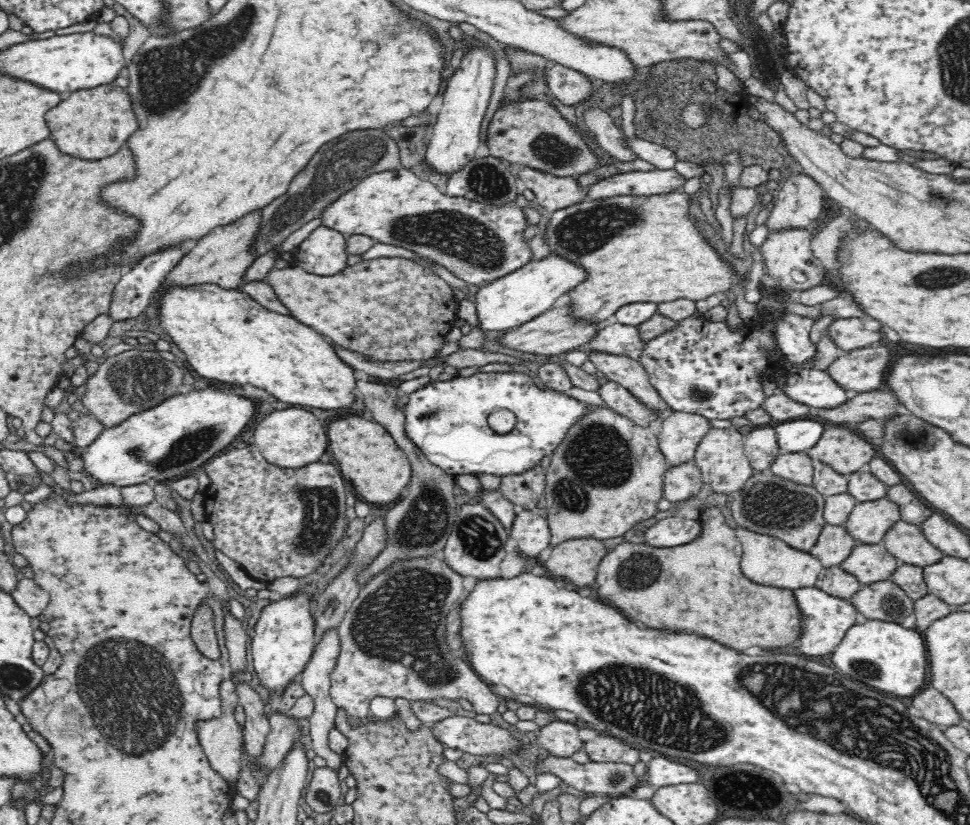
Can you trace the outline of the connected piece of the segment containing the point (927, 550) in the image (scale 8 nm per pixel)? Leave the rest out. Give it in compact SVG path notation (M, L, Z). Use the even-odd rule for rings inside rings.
M898 521L883 538L888 552L900 563L928 566L936 564L945 554L922 532L919 525Z

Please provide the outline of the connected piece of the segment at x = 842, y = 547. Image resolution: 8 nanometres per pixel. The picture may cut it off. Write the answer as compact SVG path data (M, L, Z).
M826 523L817 543L809 550L809 553L820 559L824 567L836 566L850 556L856 545L855 538L852 538L845 525L834 526Z

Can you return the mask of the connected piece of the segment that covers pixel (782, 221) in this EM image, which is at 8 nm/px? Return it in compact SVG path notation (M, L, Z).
M805 173L788 176L776 190L774 208L766 221L768 229L806 229L822 214L824 196L823 188L814 178Z

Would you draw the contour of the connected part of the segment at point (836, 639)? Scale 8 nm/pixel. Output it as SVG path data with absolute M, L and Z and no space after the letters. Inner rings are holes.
M815 586L798 588L794 591L794 596L804 614L800 652L808 656L824 656L824 654L833 653L834 648L844 640L849 628L856 624L858 609L851 604L851 600L830 596Z

